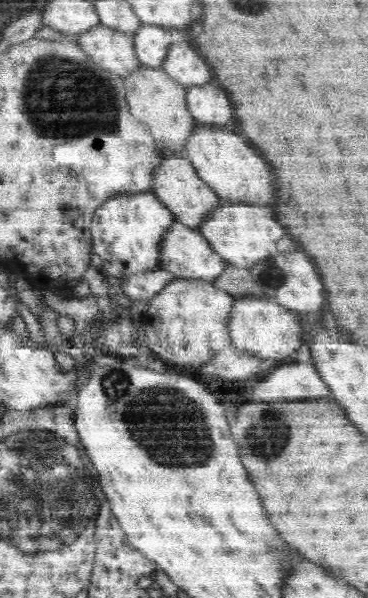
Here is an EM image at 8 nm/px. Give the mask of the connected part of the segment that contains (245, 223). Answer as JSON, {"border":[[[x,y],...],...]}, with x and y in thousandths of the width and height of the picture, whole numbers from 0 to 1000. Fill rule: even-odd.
{"border":[[[606,338],[598,349],[582,356],[582,363],[535,383],[571,401],[573,413],[625,443],[652,448],[682,450],[704,438],[807,420],[802,403],[780,393],[774,380],[747,366],[747,356],[731,346],[707,343]]]}

